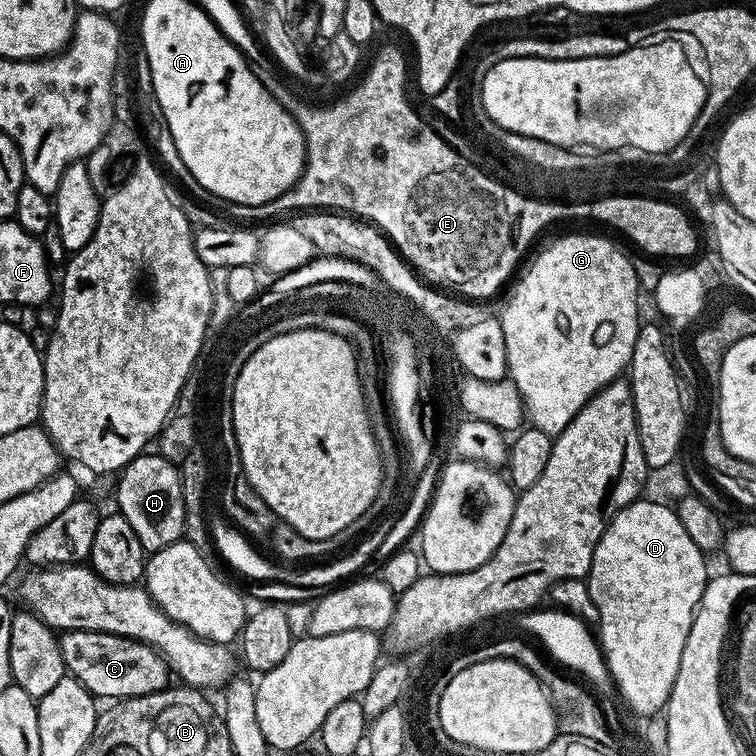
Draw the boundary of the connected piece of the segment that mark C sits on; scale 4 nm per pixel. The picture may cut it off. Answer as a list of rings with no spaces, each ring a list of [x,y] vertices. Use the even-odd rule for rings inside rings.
[[[74,630],[63,633],[59,637],[59,642],[67,675],[76,679],[87,692],[91,692],[97,698],[105,696],[108,702],[119,702],[127,700],[129,696],[145,696],[160,692],[166,686],[166,680],[164,680],[166,665],[163,656],[149,644],[142,643],[141,640],[131,640],[125,636],[105,632]]]

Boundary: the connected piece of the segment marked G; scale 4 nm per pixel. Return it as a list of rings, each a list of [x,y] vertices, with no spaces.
[[[564,236],[554,241],[537,254],[536,261],[518,280],[504,313],[498,316],[505,335],[507,375],[518,386],[531,427],[555,438],[594,393],[601,392],[627,369],[642,323],[640,280],[627,254],[604,236]]]

